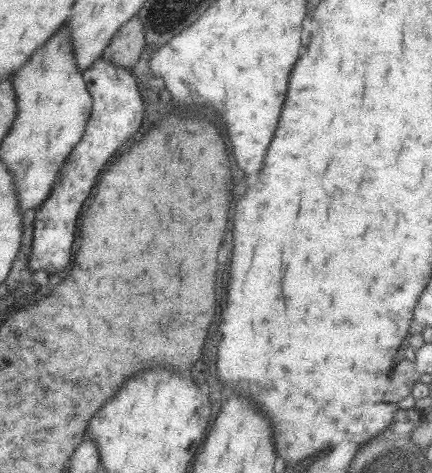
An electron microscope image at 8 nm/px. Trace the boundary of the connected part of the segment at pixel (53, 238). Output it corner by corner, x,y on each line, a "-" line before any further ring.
99,58
91,69
84,71
85,79
89,86
89,91
94,97
94,110
92,118
89,120
84,138
76,145
71,155
62,167
59,183
52,189
49,199
37,208
35,233
32,252
29,254
29,267
31,271
47,271
51,275
57,275
65,271
71,261
73,261
73,243
77,237
77,221
81,215
81,209
85,201
91,197
93,187
97,185
97,179
101,171
105,171
107,163
115,157
115,153
135,135
135,131
141,127
143,121
143,103
135,85
135,77
131,73
125,73
126,69
115,68
110,61

